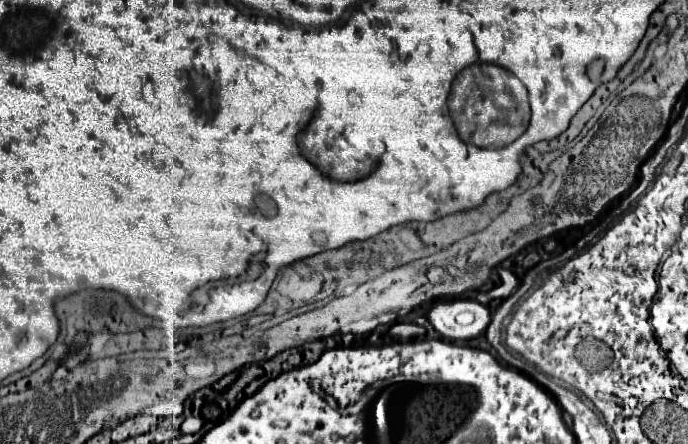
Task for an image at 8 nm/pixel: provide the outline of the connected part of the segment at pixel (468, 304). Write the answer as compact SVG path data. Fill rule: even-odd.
M452 298L430 304L428 322L448 340L470 340L482 334L490 322L490 310L476 300Z

